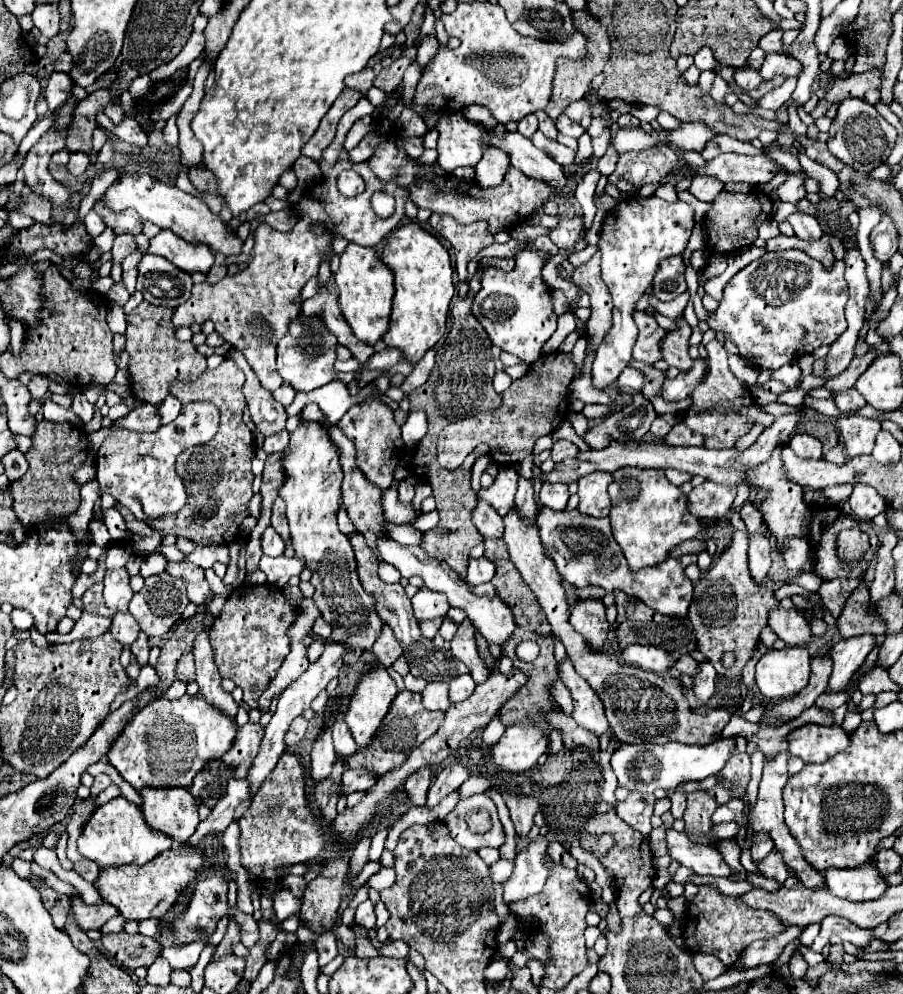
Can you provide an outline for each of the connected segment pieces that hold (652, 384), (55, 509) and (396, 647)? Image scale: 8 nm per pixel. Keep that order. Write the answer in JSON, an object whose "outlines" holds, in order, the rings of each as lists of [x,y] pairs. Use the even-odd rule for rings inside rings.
{"outlines":[[[[630,359],[628,367],[634,367],[644,375],[642,393],[644,393],[646,399],[650,399],[654,395],[660,395],[660,389],[662,389],[662,383],[664,383],[664,371],[660,371],[656,367],[650,367],[650,365],[644,365],[644,363],[636,361],[636,359]]],[[[40,421],[36,427],[36,437],[32,439],[32,447],[26,453],[30,463],[28,473],[10,483],[14,497],[14,513],[24,527],[34,525],[36,521],[46,521],[50,517],[68,517],[80,507],[80,487],[72,481],[72,473],[82,467],[86,461],[88,435],[80,433],[72,423],[52,423]]],[[[384,625],[382,629],[382,635],[376,639],[374,647],[372,647],[372,653],[376,655],[376,659],[384,665],[384,667],[392,667],[394,661],[402,655],[402,649],[400,649],[400,643],[396,641],[392,629],[388,625]]]]}

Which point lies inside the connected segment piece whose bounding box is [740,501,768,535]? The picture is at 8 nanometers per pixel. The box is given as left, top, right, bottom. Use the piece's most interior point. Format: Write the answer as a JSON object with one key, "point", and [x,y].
{"point":[750,515]}

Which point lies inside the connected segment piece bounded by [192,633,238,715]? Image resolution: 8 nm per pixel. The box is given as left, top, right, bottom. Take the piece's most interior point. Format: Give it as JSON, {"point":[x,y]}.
{"point":[207,676]}

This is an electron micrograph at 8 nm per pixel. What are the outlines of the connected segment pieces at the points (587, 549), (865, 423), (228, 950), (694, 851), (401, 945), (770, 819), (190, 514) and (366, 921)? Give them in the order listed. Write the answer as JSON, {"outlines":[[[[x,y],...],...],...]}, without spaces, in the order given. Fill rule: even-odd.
{"outlines":[[[[542,507],[536,513],[536,523],[540,529],[540,541],[544,545],[544,551],[552,561],[556,563],[556,569],[560,577],[574,585],[574,587],[586,587],[586,585],[600,585],[606,591],[624,591],[632,597],[638,597],[648,607],[657,612],[671,617],[686,617],[692,601],[692,582],[686,577],[685,569],[688,563],[696,561],[696,555],[682,555],[676,559],[662,561],[660,565],[640,569],[632,573],[628,569],[626,557],[622,555],[620,545],[616,545],[616,539],[610,531],[610,519],[596,519],[586,517],[574,511],[552,511],[548,507]]],[[[844,417],[836,419],[836,425],[840,429],[841,439],[848,457],[856,455],[870,455],[876,435],[880,431],[878,419],[866,419],[866,417]]],[[[236,905],[230,909],[228,913],[228,929],[226,929],[226,935],[222,939],[222,943],[218,945],[216,953],[212,955],[212,961],[216,957],[224,957],[224,955],[236,955],[236,957],[242,957],[246,959],[248,957],[248,949],[242,945],[240,941],[240,925],[234,921],[234,915],[236,915]]],[[[664,813],[662,821],[668,827],[666,839],[668,839],[668,849],[670,849],[672,859],[686,865],[688,869],[692,869],[698,875],[712,875],[712,877],[726,877],[726,879],[738,875],[736,869],[732,869],[730,865],[724,863],[718,849],[714,849],[712,845],[692,843],[690,839],[686,839],[678,831],[674,831],[672,813]]],[[[388,941],[386,945],[384,945],[384,949],[380,949],[380,953],[382,955],[386,955],[386,957],[396,957],[396,959],[406,959],[408,957],[408,943],[404,943],[404,941]]],[[[782,751],[778,753],[774,759],[766,759],[764,763],[764,775],[762,775],[762,781],[760,781],[760,789],[758,789],[758,799],[756,799],[756,805],[750,809],[748,813],[748,825],[752,829],[768,829],[770,831],[770,837],[776,845],[776,849],[780,849],[784,853],[784,861],[788,863],[788,867],[792,869],[792,873],[800,879],[802,885],[810,887],[810,889],[824,889],[824,877],[820,873],[816,873],[816,869],[812,869],[812,865],[808,865],[808,861],[804,861],[804,855],[800,853],[800,845],[796,845],[794,837],[788,833],[786,829],[786,823],[784,823],[784,803],[782,803],[782,789],[788,781],[788,767],[786,767],[786,761],[788,761],[788,751]]],[[[224,359],[216,369],[206,369],[196,381],[180,383],[173,381],[169,392],[182,404],[190,401],[212,401],[220,407],[220,429],[210,443],[200,447],[192,447],[183,451],[176,459],[176,473],[184,481],[188,489],[186,507],[180,513],[158,517],[156,521],[148,521],[148,525],[162,535],[186,537],[200,547],[206,545],[230,545],[238,533],[240,523],[250,515],[248,501],[252,499],[252,479],[254,473],[250,469],[252,461],[252,433],[242,421],[244,411],[244,373],[236,369],[236,363]]],[[[364,901],[358,905],[358,911],[356,911],[356,917],[358,917],[358,925],[370,929],[370,927],[376,927],[376,915],[374,915],[374,905],[372,901]]]]}

